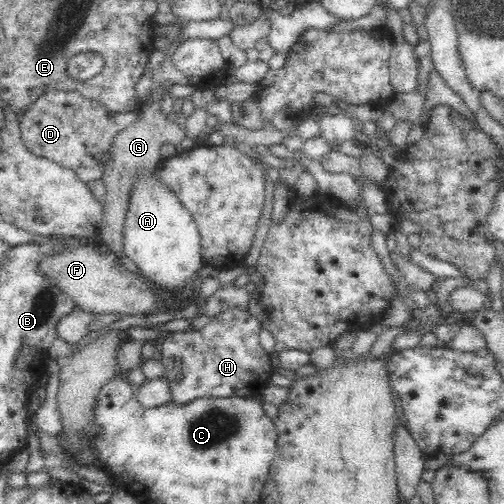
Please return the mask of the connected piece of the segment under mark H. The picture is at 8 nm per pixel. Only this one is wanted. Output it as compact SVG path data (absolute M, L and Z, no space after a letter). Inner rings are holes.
M232 308L214 318L207 319L193 330L174 332L166 335L162 342L162 365L166 368L166 379L170 383L171 400L188 403L202 397L256 397L267 387L274 367L270 356L262 349L259 342L261 325L257 318L246 310Z

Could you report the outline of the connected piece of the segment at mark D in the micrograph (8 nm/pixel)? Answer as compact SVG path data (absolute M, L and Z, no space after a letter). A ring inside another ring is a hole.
M48 90L45 94L38 96L38 99L26 110L16 112L16 119L18 119L21 139L32 154L72 170L80 181L88 185L94 180L103 180L105 168L111 161L112 141L121 130L136 120L136 113L134 110L112 112L102 104L83 98L74 91Z

